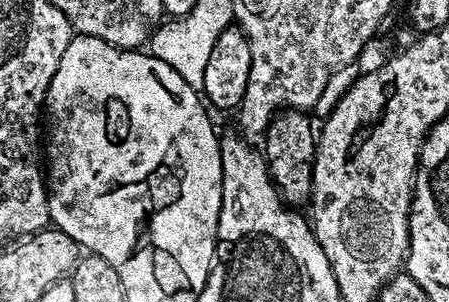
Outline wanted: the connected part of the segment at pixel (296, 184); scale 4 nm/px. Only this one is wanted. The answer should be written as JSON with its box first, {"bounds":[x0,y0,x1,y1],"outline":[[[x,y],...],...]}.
{"bounds":[263,108,316,209],"outline":[[[284,108],[271,117],[264,135],[263,155],[269,168],[270,178],[279,193],[293,209],[305,209],[310,202],[311,172],[314,168],[316,130],[312,128],[305,111],[298,108]]]}

